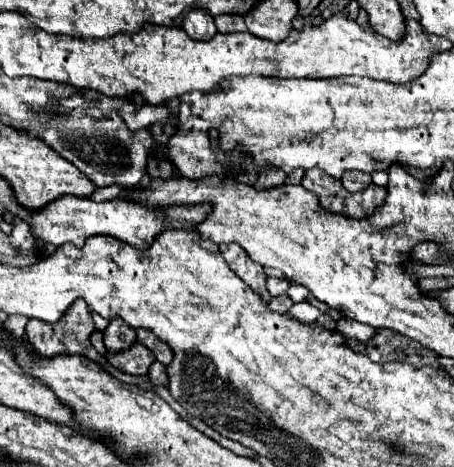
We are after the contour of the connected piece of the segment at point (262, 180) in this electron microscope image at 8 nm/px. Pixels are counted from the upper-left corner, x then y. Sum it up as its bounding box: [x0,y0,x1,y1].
[256,169,286,189]

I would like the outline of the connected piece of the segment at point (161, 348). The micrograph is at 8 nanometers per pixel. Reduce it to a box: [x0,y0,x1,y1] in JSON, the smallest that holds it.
[150,339,172,365]

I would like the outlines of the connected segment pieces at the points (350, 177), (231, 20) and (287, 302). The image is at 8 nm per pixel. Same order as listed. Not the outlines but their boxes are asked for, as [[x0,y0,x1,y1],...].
[[342,171,372,193],[214,15,246,33],[271,295,293,312]]

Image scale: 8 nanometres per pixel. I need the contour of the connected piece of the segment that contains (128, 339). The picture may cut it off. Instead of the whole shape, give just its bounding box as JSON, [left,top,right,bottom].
[104,317,136,351]

